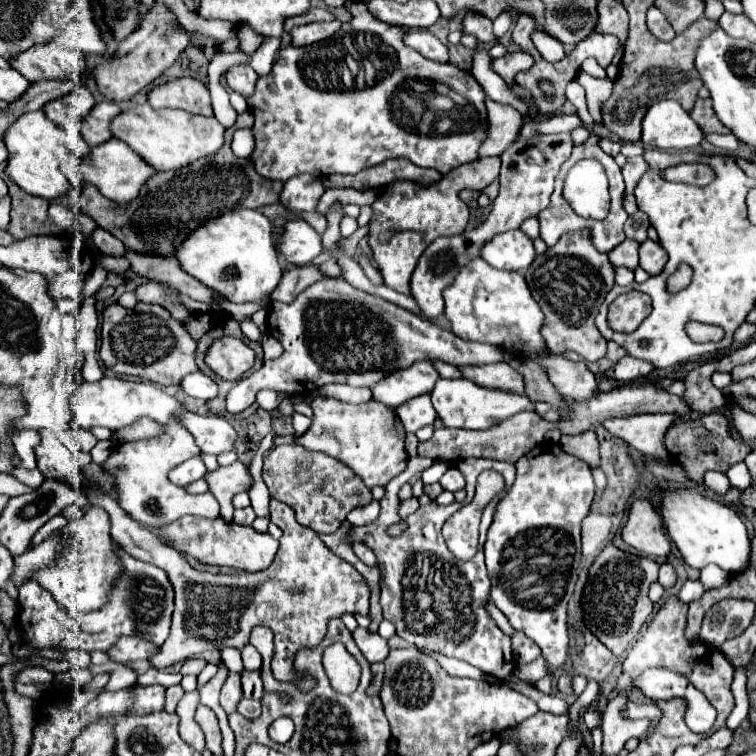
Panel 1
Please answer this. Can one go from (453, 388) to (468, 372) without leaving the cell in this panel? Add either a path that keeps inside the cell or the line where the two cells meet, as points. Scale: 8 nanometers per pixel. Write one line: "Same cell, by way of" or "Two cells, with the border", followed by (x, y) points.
Two cells, with the border (463, 378), (473, 381), (474, 383), (476, 383), (477, 386), (485, 387), (485, 390), (507, 391), (511, 394), (525, 394)

